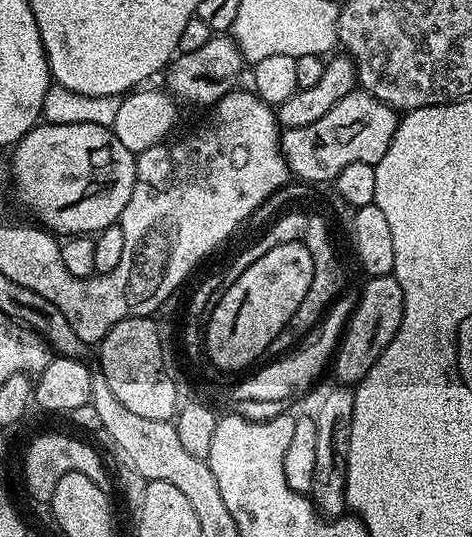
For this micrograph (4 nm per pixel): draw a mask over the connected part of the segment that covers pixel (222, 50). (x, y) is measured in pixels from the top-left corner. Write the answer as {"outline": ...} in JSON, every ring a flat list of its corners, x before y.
{"outline":[[214,34,211,35,208,42,204,42,204,46,192,50,188,54,178,52,175,55,165,73,165,76,167,75,165,87,175,101,181,102,183,105,186,103,213,106,218,103,220,98,235,91,237,84,234,83,241,78,242,67,244,67,244,61,238,43,229,35]]}

